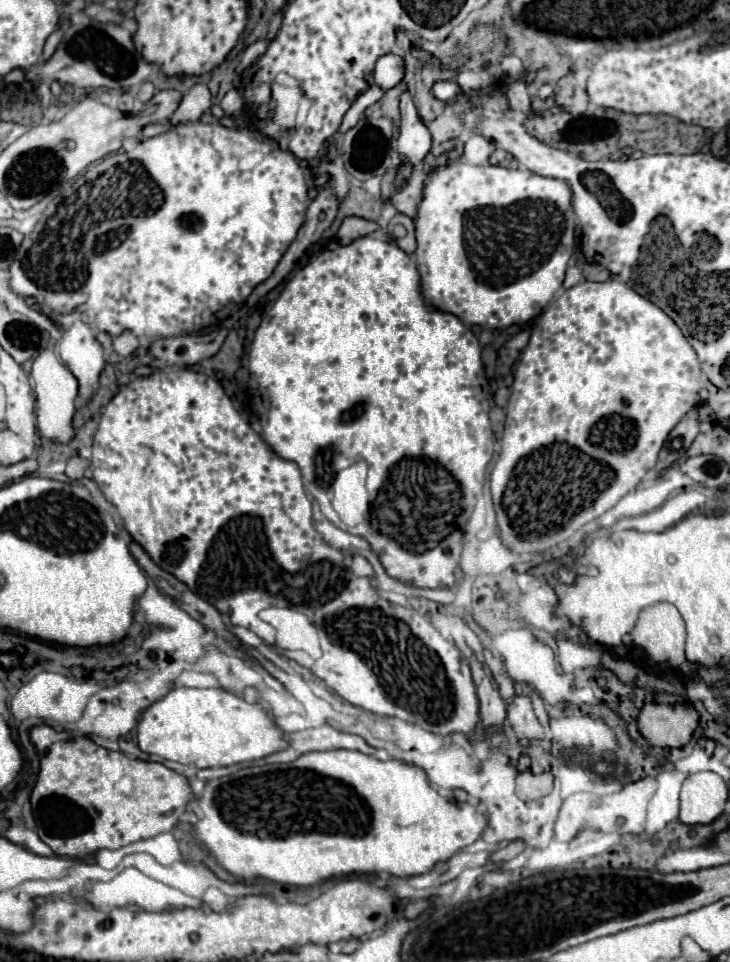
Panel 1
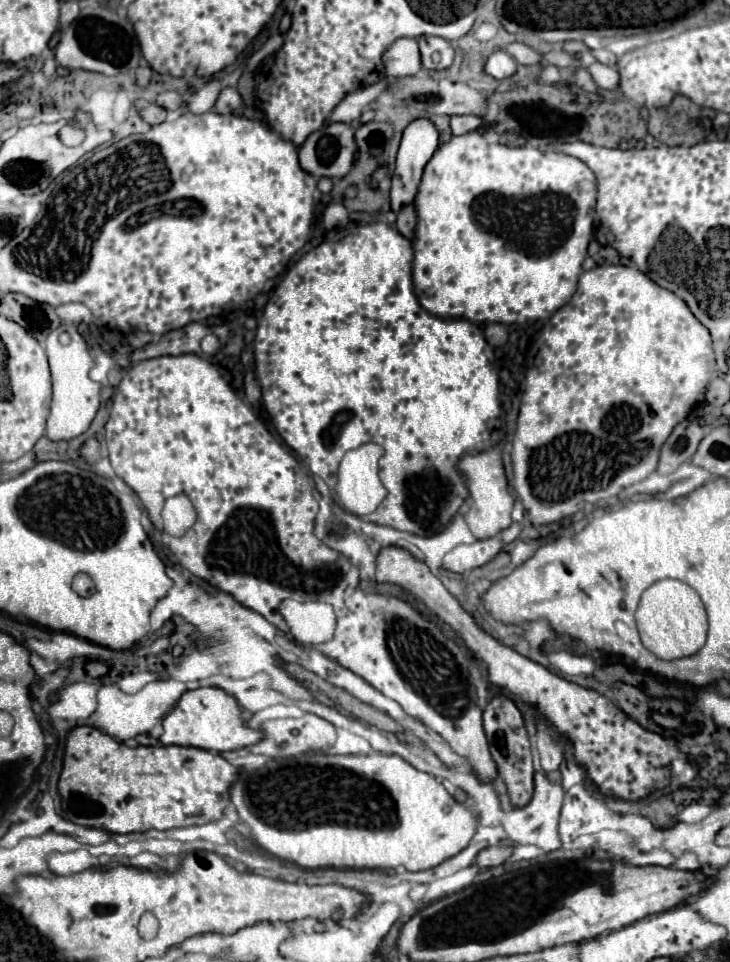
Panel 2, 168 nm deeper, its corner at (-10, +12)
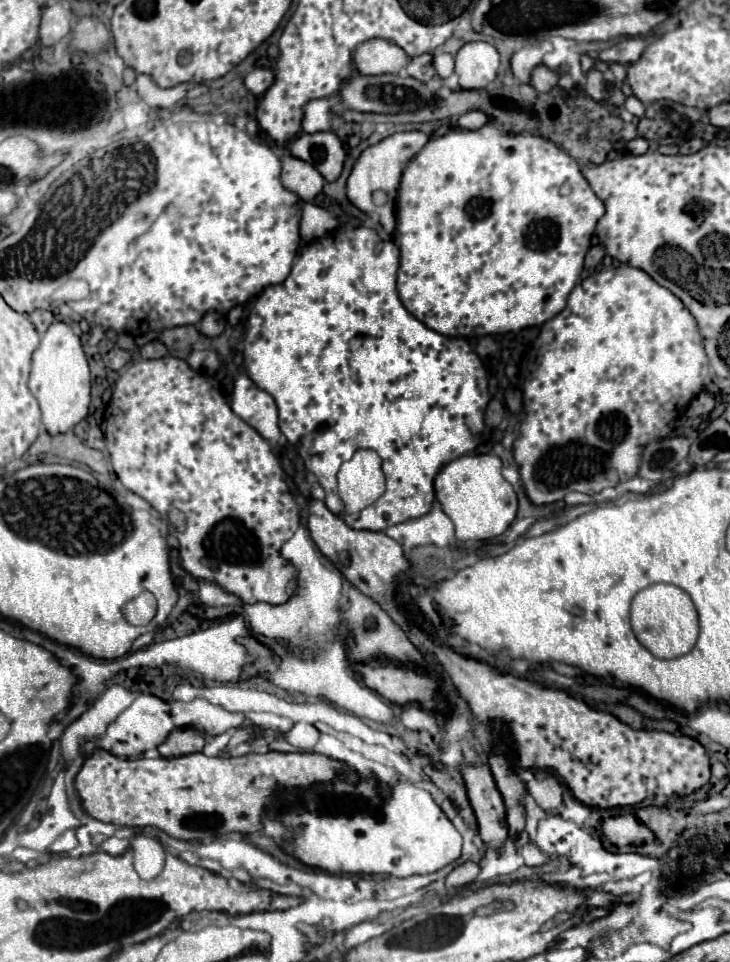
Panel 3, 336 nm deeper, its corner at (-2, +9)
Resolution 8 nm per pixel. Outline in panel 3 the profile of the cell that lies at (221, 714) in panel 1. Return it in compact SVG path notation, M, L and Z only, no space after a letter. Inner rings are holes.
M176 729L168 739L158 747L160 757L182 757L190 753L198 753L204 747L204 737L196 729Z

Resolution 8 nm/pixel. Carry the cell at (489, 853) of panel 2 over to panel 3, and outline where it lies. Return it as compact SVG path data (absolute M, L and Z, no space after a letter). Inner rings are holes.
M464 863L464 865L458 865L448 877L446 877L446 889L452 889L452 887L464 887L468 883L474 881L474 877L478 875L478 865L476 863Z

